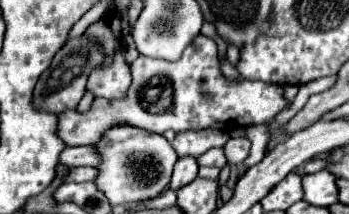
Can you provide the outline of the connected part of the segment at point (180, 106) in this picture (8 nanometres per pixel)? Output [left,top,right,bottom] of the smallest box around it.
[57,35,291,145]

